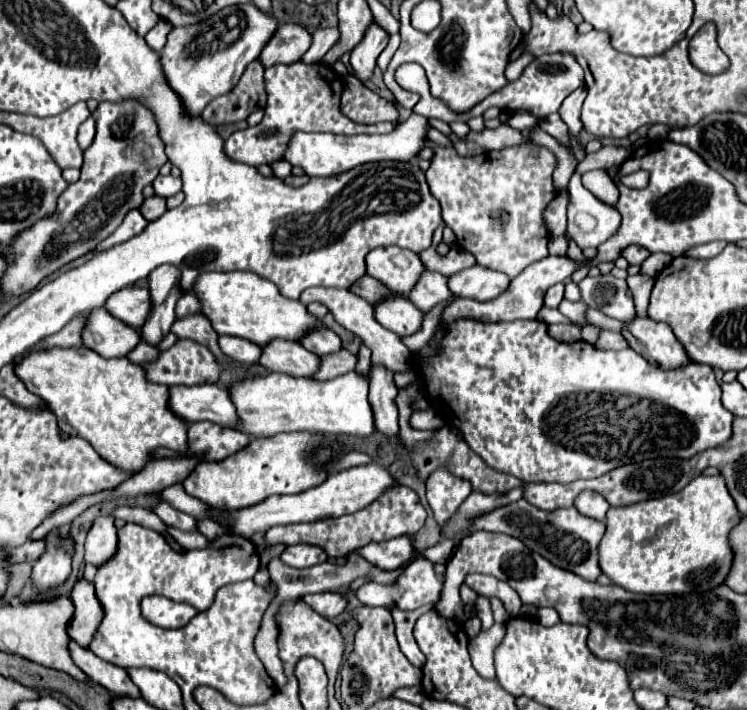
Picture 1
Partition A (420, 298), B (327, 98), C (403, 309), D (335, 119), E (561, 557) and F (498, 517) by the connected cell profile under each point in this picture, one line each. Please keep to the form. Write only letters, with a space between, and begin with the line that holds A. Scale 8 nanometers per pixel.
A
B D
C
E F

